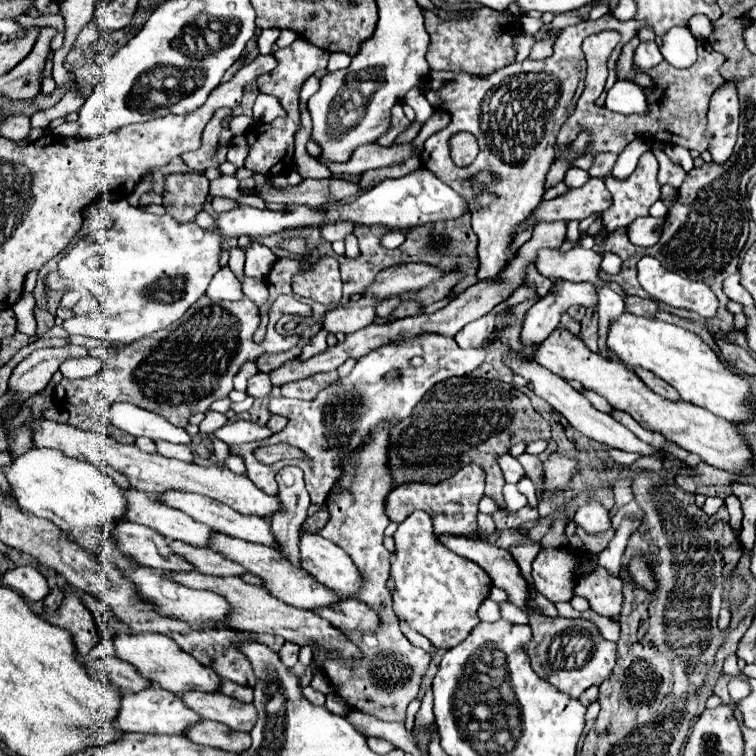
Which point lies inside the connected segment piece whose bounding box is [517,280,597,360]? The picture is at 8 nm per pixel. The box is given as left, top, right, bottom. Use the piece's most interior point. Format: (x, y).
(543, 317)

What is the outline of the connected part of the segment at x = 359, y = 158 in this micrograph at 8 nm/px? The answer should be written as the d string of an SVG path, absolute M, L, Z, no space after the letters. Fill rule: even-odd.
M367 144L367 146L359 146L351 160L349 162L343 162L343 164L335 164L335 162L325 162L321 158L317 158L321 164L325 164L331 174L353 174L353 176L361 176L363 172L367 170L373 170L373 168L383 168L383 166L391 166L391 164L397 164L397 162L403 162L411 156L417 156L417 154L411 154L411 144L403 144L403 146L389 146L389 148L381 148L381 146L375 146L375 144Z

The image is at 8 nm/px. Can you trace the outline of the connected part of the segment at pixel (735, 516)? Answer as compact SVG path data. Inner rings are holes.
M729 496L729 498L725 500L725 506L727 506L729 514L731 514L731 528L733 528L733 530L741 530L741 518L743 518L743 512L741 512L739 500L737 500L735 496Z

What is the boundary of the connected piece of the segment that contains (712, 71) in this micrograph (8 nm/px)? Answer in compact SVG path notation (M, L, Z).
M604 30L588 36L583 41L582 50L587 63L585 90L577 102L575 112L563 124L563 128L555 140L555 156L559 158L561 152L565 150L565 146L571 146L573 140L577 138L577 134L583 130L591 132L591 140L585 150L591 154L601 154L601 152L619 154L633 138L639 138L639 136L651 138L653 142L677 144L687 150L701 150L701 152L707 150L703 130L705 130L705 120L707 120L707 110L709 110L709 98L723 84L723 78L719 74L719 66L723 64L723 56L717 54L713 48L709 48L709 42L706 39L697 39L697 52L699 52L697 62L685 70L671 68L667 62L661 62L655 68L651 68L647 74L653 78L653 86L645 88L647 110L643 114L625 116L625 114L609 112L607 108L597 108L593 104L605 88L607 60L611 56L613 48L617 46L619 38L621 36L617 34L617 31Z

